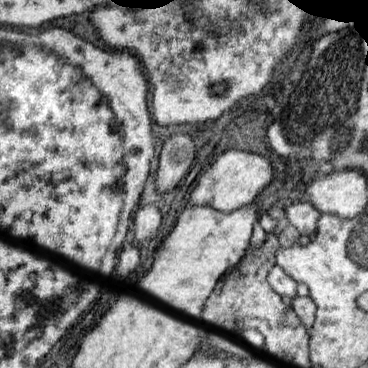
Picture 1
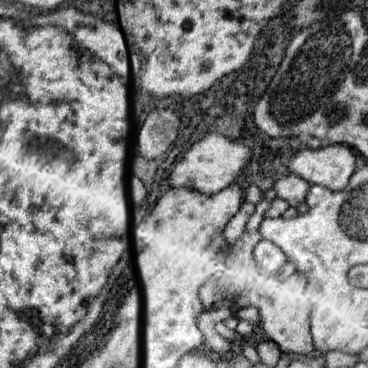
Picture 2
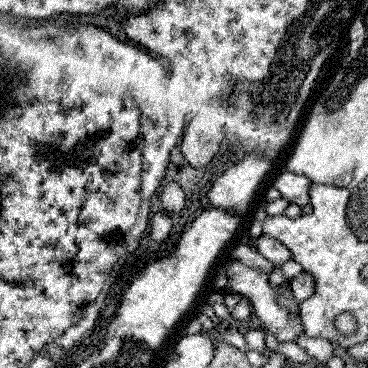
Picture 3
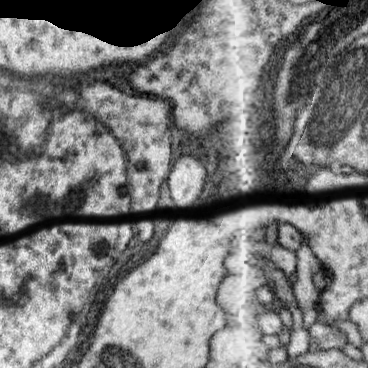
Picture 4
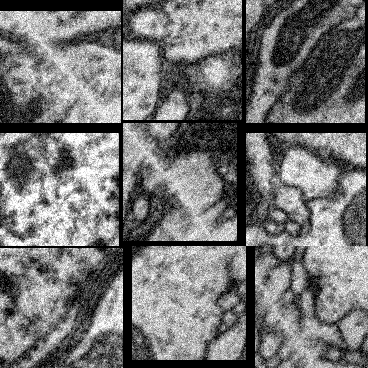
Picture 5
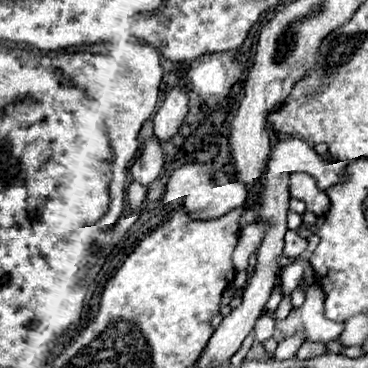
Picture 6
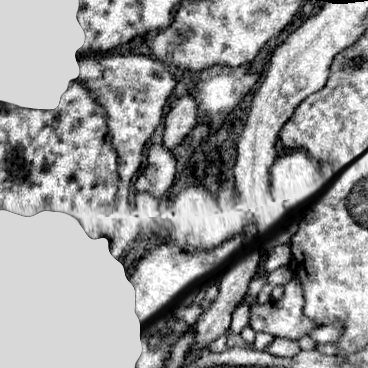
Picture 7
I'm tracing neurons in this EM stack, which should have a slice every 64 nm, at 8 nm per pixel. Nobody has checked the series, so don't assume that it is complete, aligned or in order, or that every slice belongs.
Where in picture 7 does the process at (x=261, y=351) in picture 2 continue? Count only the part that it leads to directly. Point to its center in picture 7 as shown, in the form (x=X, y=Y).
(x=240, y=317)

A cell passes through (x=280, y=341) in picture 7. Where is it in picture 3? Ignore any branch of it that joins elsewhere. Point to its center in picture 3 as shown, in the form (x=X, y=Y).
(x=321, y=349)

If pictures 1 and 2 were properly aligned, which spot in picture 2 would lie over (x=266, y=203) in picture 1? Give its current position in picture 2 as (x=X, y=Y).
(x=256, y=178)

